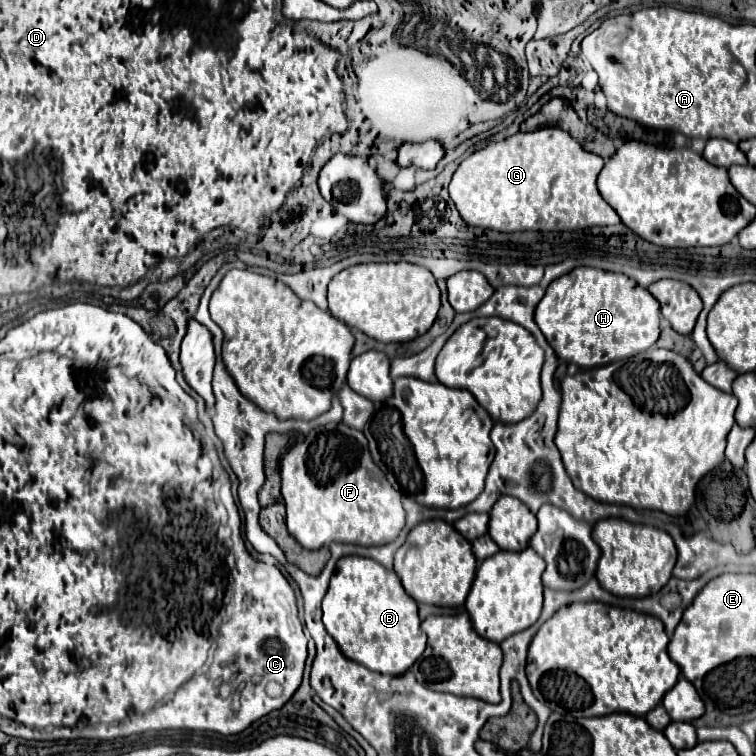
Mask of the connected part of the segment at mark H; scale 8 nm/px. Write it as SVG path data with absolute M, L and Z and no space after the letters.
M577 267L555 279L535 309L535 321L557 357L583 369L603 367L647 351L659 339L659 303L633 279L593 267Z

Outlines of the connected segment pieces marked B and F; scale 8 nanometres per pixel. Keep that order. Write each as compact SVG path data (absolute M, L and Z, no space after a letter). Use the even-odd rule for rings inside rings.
M349 555L337 561L323 599L323 623L347 659L383 675L403 675L421 657L427 645L427 635L421 631L421 621L417 615L417 603L405 593L393 571L387 571L383 565L367 557Z
M327 423L313 429L301 443L293 445L281 459L281 495L287 507L287 529L305 547L319 549L329 543L385 545L391 543L405 525L401 493L391 487L383 471L373 463L367 439L361 431L345 423Z

